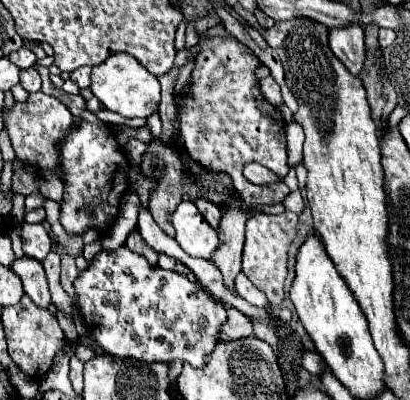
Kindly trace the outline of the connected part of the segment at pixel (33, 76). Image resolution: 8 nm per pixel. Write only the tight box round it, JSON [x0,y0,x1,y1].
[20,67,40,93]

